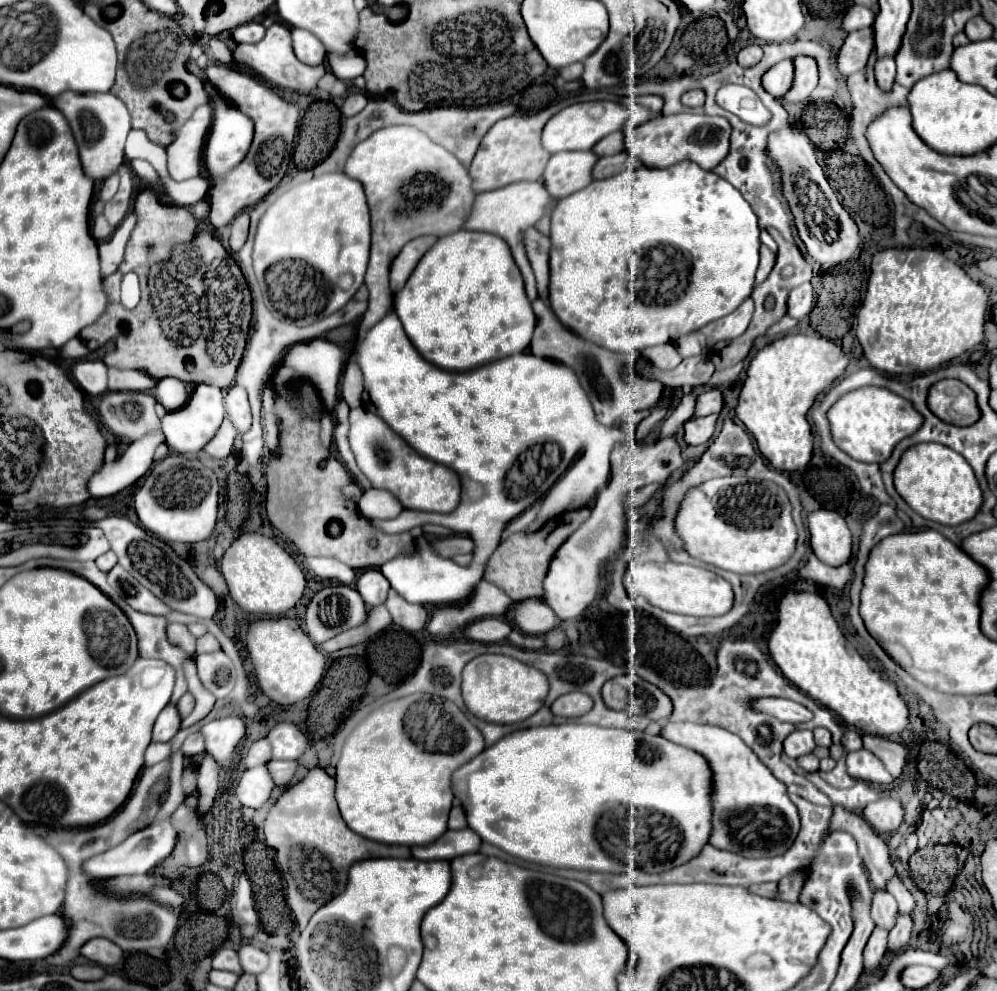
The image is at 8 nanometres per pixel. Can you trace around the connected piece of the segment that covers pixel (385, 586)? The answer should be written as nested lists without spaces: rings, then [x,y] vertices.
[[[367,569],[357,577],[357,591],[363,597],[367,609],[383,605],[389,593],[389,581],[379,569]]]

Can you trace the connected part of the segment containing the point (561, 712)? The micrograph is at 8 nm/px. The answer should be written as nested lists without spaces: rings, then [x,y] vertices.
[[[569,693],[569,695],[561,695],[553,705],[551,705],[551,711],[553,715],[559,715],[559,717],[567,717],[567,719],[573,719],[573,717],[581,717],[585,713],[589,713],[593,709],[593,699],[585,693]]]

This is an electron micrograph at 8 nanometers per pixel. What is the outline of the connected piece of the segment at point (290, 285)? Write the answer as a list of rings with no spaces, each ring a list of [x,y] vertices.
[[[327,173],[295,185],[265,211],[255,235],[253,267],[257,267],[257,271],[265,271],[269,299],[279,313],[289,319],[323,319],[343,309],[363,285],[369,263],[369,245],[369,206],[361,183],[353,181],[345,173]]]

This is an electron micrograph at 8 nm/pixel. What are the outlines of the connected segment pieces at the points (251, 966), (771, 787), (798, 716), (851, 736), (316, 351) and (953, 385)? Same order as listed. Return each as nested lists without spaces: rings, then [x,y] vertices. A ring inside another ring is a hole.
[[[243,945],[239,949],[239,959],[241,959],[241,967],[245,973],[251,973],[251,975],[259,975],[267,969],[267,963],[269,963],[269,955],[265,951],[261,951],[259,947],[253,947],[253,945]]]
[[[667,723],[661,737],[705,755],[713,767],[713,835],[709,839],[713,847],[747,859],[777,857],[791,849],[801,829],[799,811],[789,799],[785,785],[761,763],[751,747],[715,725]]]
[[[773,697],[771,699],[759,699],[757,711],[765,711],[769,715],[775,715],[781,721],[795,723],[795,725],[813,719],[813,713],[807,707],[803,707],[795,701],[789,701],[789,699],[773,699]]]
[[[847,731],[847,733],[843,735],[843,745],[845,745],[849,751],[859,751],[859,749],[863,749],[861,733],[859,733],[859,731]]]
[[[317,338],[313,341],[307,341],[307,343],[293,345],[285,353],[283,365],[293,369],[295,373],[309,377],[319,391],[326,409],[332,411],[337,398],[331,396],[336,395],[336,393],[331,393],[330,389],[336,389],[341,367],[349,359],[349,353],[342,346],[331,343],[324,338]],[[332,365],[335,365],[334,369],[332,369]]]
[[[943,379],[935,383],[929,391],[927,401],[929,409],[939,419],[957,427],[975,425],[981,417],[975,391],[957,379]]]

